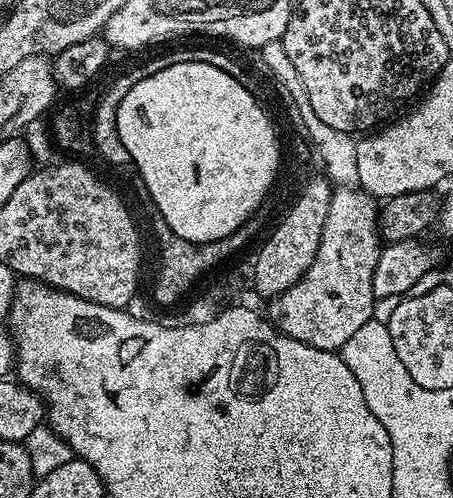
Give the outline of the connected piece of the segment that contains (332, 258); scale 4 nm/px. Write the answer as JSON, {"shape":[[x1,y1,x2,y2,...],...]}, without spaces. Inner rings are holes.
{"shape":[[340,186,331,195,329,216,313,264,285,292,270,299,266,317,280,334,322,350,342,351,345,340,375,313,373,272,381,249,376,199,362,188]]}

